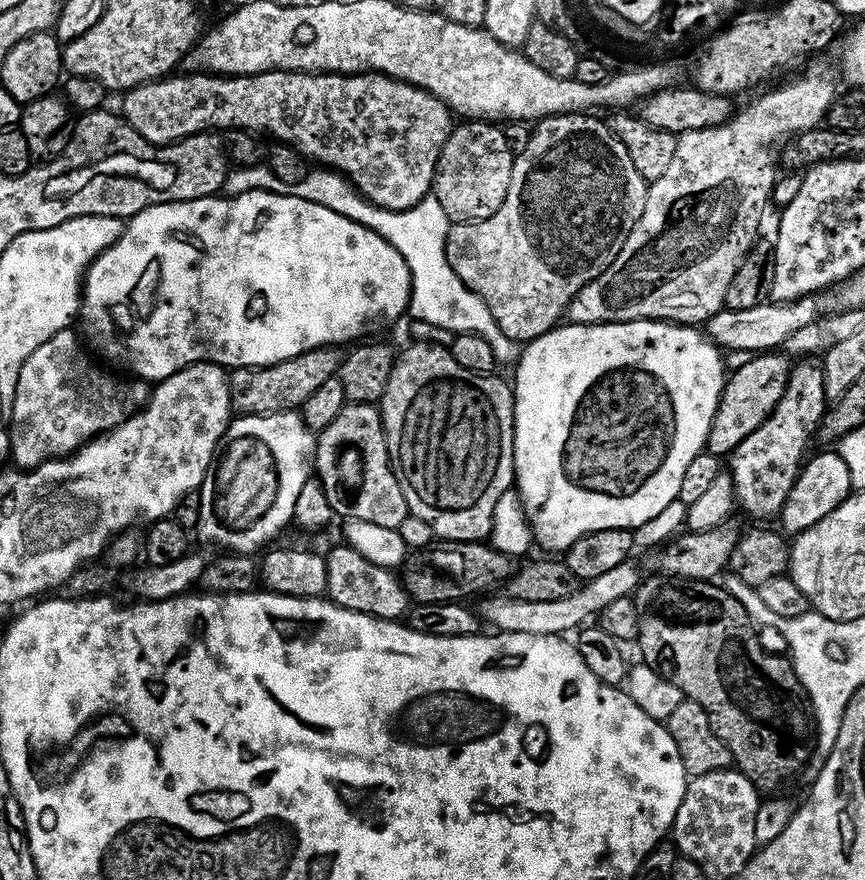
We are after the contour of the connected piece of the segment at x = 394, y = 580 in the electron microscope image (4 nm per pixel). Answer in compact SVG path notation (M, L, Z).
M341 546L326 556L327 599L339 608L354 610L358 614L373 616L379 620L403 621L410 611L410 597L401 579L390 568L374 566L366 562L362 554L353 548Z

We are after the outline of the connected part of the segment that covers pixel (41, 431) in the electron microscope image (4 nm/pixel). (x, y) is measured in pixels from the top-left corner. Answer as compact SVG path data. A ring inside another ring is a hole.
M72 330L56 334L26 359L10 417L10 444L20 444L28 452L28 456L20 456L21 469L35 470L50 460L71 456L97 436L125 424L148 403L147 383L136 382L133 388L119 384L114 377L103 376L95 363L81 337Z

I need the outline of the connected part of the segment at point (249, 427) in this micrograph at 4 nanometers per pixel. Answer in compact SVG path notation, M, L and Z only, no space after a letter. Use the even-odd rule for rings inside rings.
M299 411L275 412L269 416L241 416L233 419L232 425L240 436L260 436L272 452L276 452L276 460L280 460L280 500L276 500L276 508L260 520L260 524L252 524L248 532L232 532L232 524L212 524L212 520L198 520L198 528L208 528L209 545L221 544L221 549L232 554L256 554L259 548L267 549L273 543L272 539L289 523L296 519L296 507L298 506L298 494L302 494L302 486L314 472L314 453L317 437L306 426L303 415Z

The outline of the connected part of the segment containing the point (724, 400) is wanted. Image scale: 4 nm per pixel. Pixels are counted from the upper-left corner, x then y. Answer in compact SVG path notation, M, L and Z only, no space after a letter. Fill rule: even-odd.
M756 354L749 364L744 364L736 373L727 377L724 393L718 406L718 414L712 423L707 451L716 457L724 458L733 453L736 447L754 434L772 418L776 407L786 394L788 380L793 371L793 361L784 354Z

